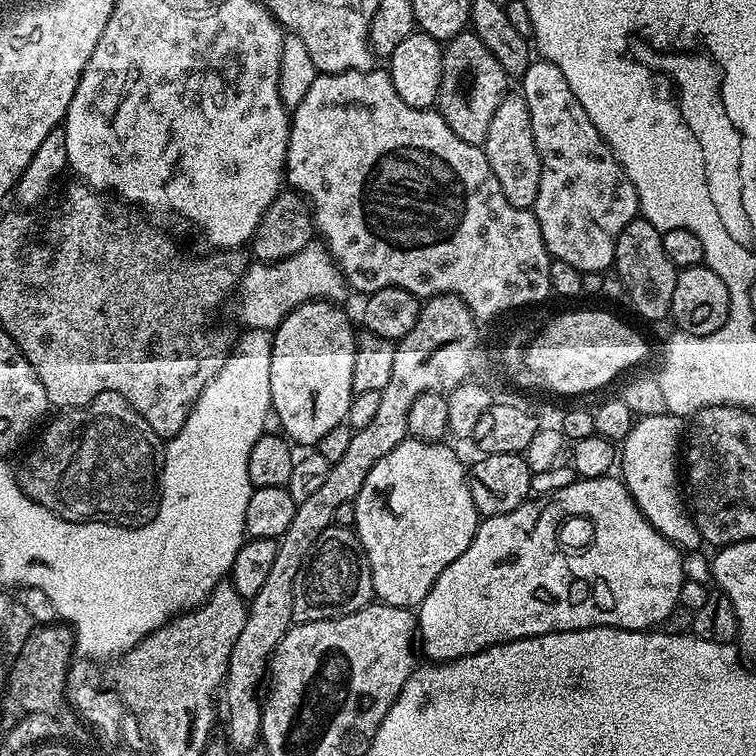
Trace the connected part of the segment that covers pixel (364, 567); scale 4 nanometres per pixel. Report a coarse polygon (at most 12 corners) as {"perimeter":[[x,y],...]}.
{"perimeter":[[351,528],[320,535],[294,582],[293,621],[373,603],[372,571]]}

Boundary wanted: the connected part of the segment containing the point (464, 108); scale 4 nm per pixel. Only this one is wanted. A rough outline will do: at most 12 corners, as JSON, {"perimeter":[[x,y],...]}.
{"perimeter":[[471,30],[443,45],[440,117],[483,145],[510,77]]}

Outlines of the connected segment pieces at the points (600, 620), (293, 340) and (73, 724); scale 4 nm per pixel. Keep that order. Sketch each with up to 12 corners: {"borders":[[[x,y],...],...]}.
{"borders":[[[623,479],[483,517],[418,606],[447,662],[663,625],[681,549]],[[330,300],[274,329],[272,411],[293,445],[348,419],[357,329]],[[33,627],[11,661],[32,716],[12,732],[83,738],[70,699],[71,627]]]}

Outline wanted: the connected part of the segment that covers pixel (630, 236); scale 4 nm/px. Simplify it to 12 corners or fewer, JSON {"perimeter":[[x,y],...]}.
{"perimeter":[[631,220],[614,269],[646,319],[671,313],[678,269],[649,220]]}

